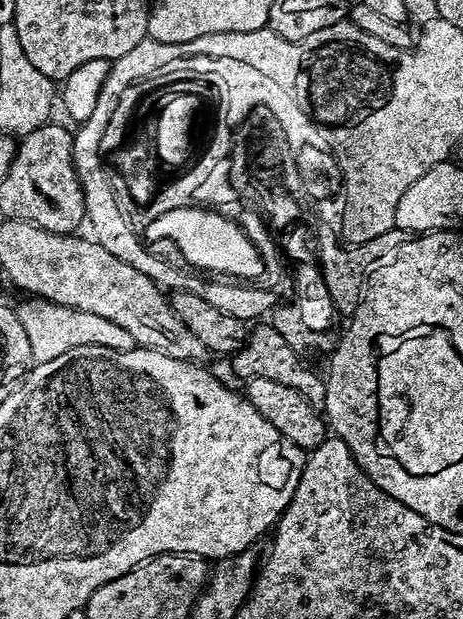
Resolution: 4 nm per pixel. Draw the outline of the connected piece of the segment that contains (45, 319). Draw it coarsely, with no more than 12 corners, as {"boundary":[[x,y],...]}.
{"boundary":[[44,300],[18,305],[34,363],[95,344],[131,350],[119,324]]}

